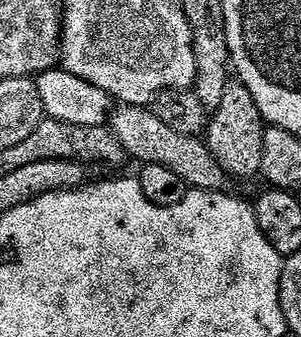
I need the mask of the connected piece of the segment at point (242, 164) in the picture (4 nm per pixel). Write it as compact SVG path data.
M237 81L227 92L227 105L222 105L212 112L209 123L209 139L207 146L215 161L225 171L226 176L237 179L249 179L261 175L263 161L263 137L267 124L259 113L259 105L255 105L255 97L246 87Z

